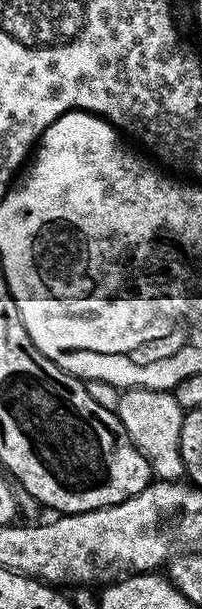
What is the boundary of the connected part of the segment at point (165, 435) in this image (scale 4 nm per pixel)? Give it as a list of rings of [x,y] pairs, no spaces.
[[[129,387],[120,394],[115,410],[121,425],[125,425],[127,442],[136,447],[149,461],[152,476],[159,481],[179,481],[184,478],[181,457],[181,425],[185,408],[171,391],[150,391],[144,387]]]

